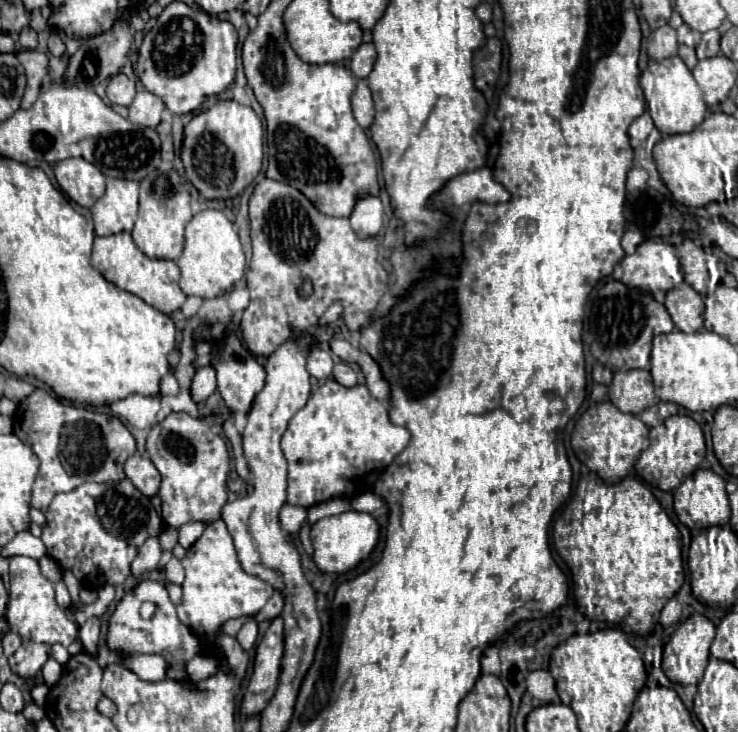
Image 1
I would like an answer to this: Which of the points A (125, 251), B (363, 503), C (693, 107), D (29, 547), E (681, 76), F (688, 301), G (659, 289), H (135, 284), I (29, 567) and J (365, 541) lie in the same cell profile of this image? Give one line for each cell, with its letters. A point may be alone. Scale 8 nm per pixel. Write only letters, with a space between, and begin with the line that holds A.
A H
B
C E
D
F
G
I
J

